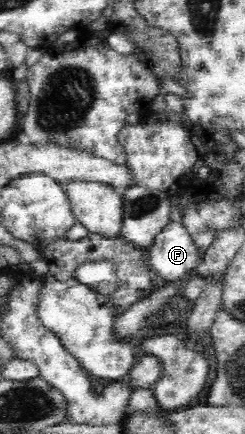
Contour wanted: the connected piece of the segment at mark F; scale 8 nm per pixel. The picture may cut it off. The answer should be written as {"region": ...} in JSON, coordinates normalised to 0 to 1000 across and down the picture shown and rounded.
{"region":[[[698,509],[604,571],[596,606],[682,650],[727,650],[804,629],[837,578],[747,512]]]}

